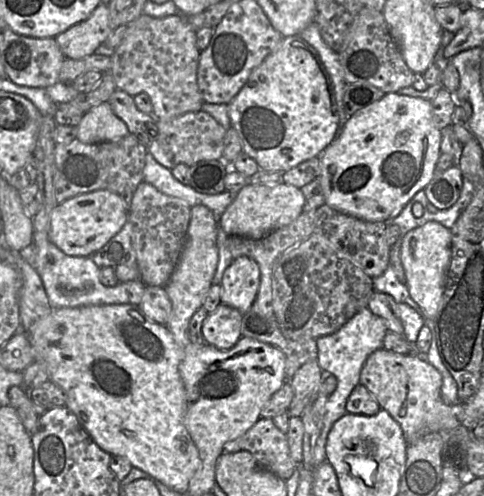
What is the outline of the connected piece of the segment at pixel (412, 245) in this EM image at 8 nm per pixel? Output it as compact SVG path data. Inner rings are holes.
M429 221L408 231L403 237L401 262L406 275L406 286L411 298L418 304L420 314L425 320L434 320L437 316L450 260L451 230L438 222Z

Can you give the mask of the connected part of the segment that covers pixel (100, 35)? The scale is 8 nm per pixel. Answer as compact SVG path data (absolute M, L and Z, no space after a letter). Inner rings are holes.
M100 3L84 21L55 36L55 40L69 59L89 56L105 42L112 32L107 4Z

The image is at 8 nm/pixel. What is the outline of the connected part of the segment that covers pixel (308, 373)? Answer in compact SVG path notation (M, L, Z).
M317 360L305 363L295 372L289 380L293 389L293 399L287 411L289 416L301 417L304 407L322 379L323 371Z

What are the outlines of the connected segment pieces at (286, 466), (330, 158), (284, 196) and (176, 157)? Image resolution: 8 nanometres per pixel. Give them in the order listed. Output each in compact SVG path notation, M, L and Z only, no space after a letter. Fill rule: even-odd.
M260 417L244 434L224 447L226 453L239 451L247 451L261 467L283 480L290 478L296 469L286 434L274 425L272 418Z
M399 93L385 94L379 101L351 115L340 136L321 153L318 180L325 204L366 221L390 222L432 180L441 155L441 141L442 130L433 123L431 101Z
M258 181L244 186L226 208L221 225L228 236L261 239L273 230L293 222L303 211L306 197L301 189L284 182L263 184Z
M188 112L170 120L156 120L158 134L147 151L162 166L172 169L178 164L192 166L203 160L221 160L226 129L209 113Z

